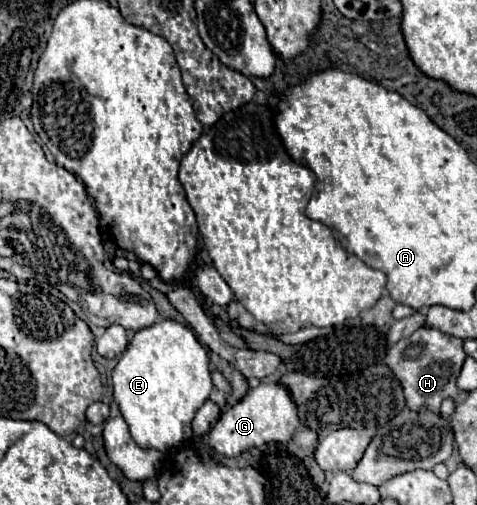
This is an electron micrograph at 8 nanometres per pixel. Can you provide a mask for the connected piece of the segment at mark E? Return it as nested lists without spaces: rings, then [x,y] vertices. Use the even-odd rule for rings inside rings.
[[[160,319],[152,327],[134,333],[134,339],[114,367],[112,385],[114,401],[130,427],[132,439],[140,447],[174,453],[188,443],[192,435],[190,423],[212,391],[208,353],[190,327],[174,319]]]

